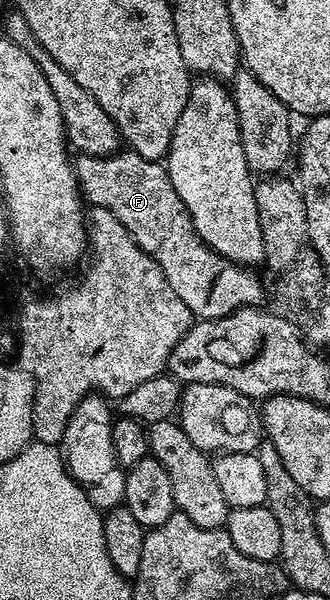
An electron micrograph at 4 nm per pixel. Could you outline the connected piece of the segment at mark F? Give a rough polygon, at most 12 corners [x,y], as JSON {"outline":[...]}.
{"outline":[[131,151],[75,158],[83,200],[209,321],[260,307],[253,270],[194,231],[167,168]]}

